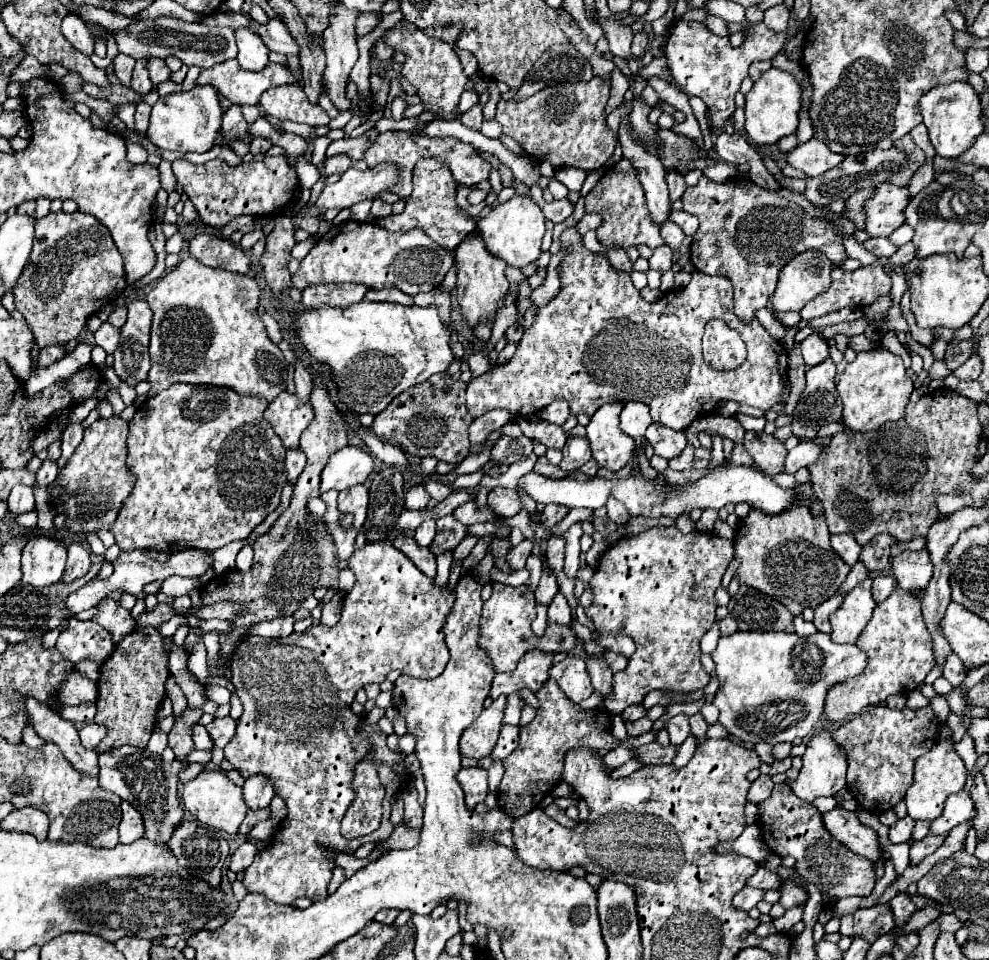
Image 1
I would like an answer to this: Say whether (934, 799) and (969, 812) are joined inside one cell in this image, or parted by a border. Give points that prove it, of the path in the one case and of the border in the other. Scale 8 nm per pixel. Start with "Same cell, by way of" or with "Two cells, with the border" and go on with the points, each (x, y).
Two cells, with the border (931, 822), (942, 815), (946, 799), (964, 788)

